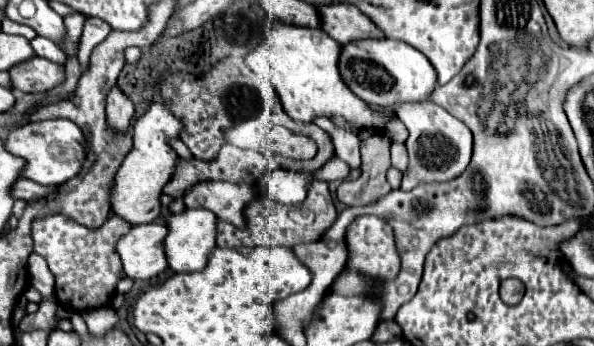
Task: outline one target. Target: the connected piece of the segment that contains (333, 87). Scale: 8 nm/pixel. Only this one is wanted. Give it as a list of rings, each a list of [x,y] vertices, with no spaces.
[[[273,22],[267,28],[265,42],[247,56],[247,66],[253,72],[263,74],[277,90],[285,114],[295,122],[313,124],[315,118],[343,118],[345,130],[377,130],[383,132],[385,126],[397,118],[395,110],[379,112],[373,110],[367,102],[357,98],[343,82],[339,74],[339,56],[341,46],[333,42],[323,30],[285,26],[283,22]]]

